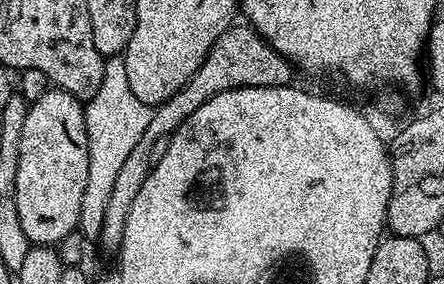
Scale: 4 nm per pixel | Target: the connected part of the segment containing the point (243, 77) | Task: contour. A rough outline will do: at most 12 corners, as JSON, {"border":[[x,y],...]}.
{"border":[[247,23],[214,41],[182,91],[152,112],[121,170],[99,240],[119,254],[156,139],[206,100],[291,85],[292,66]]}

